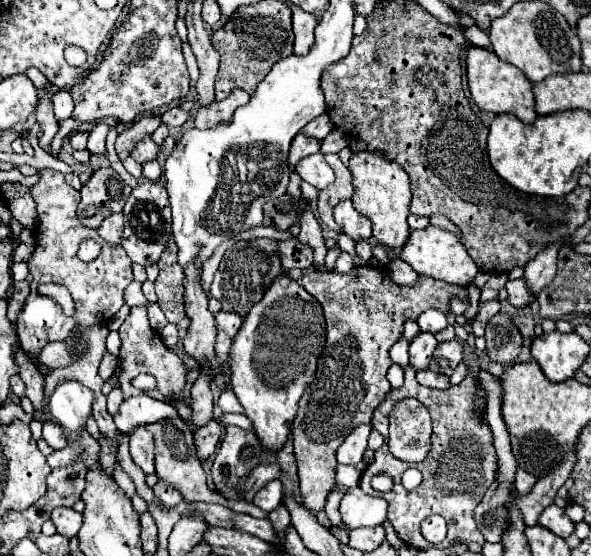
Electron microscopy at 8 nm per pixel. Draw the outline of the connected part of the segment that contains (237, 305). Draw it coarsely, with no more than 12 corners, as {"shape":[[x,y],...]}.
{"shape":[[276,239],[236,241],[210,289],[244,317],[284,273]]}

